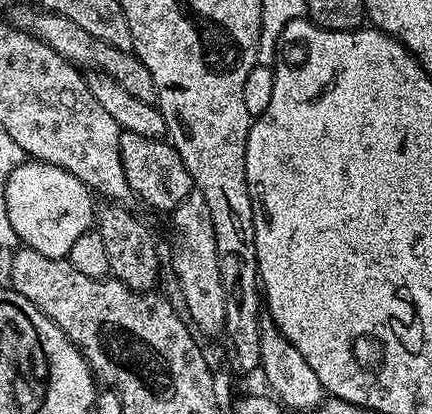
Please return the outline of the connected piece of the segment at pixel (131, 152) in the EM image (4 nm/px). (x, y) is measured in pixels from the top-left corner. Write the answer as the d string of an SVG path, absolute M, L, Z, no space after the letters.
M120 132L119 150L132 194L140 197L149 208L174 211L193 192L191 176L189 171L185 171L185 163L181 163L181 155L177 155L175 148L166 140Z

